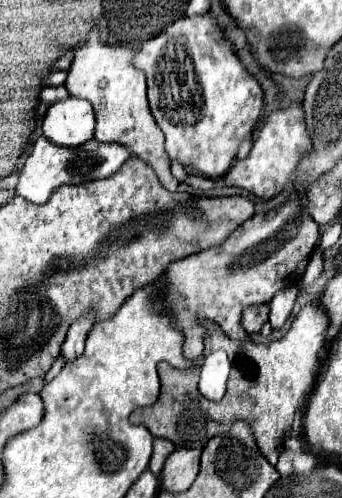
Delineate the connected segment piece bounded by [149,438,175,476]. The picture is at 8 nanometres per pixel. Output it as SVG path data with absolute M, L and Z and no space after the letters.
M157 438L155 444L153 444L153 456L151 456L151 464L149 464L149 470L157 476L163 468L163 462L167 460L167 456L175 450L175 446L169 442L169 440L161 440Z

